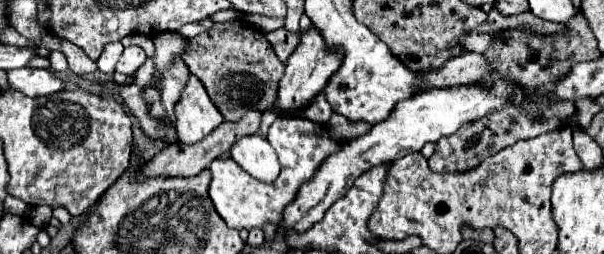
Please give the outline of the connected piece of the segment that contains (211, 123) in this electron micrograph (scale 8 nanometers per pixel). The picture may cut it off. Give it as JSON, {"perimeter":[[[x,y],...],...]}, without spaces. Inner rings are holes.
{"perimeter":[[[190,76],[182,98],[176,104],[176,130],[180,140],[186,144],[200,142],[222,122],[224,118],[208,98],[202,82],[196,76]]]}

